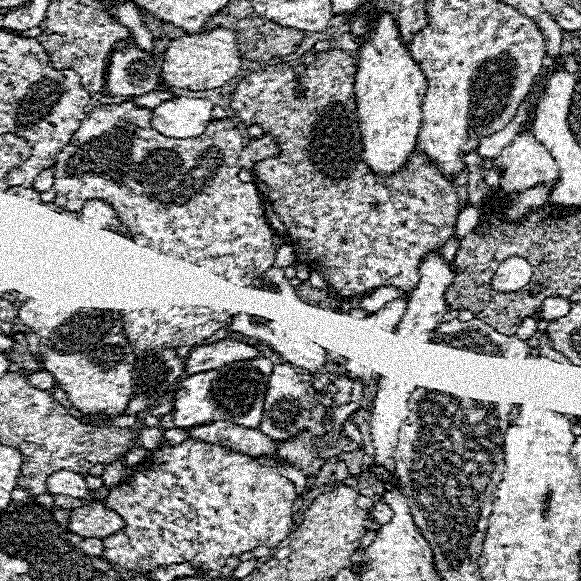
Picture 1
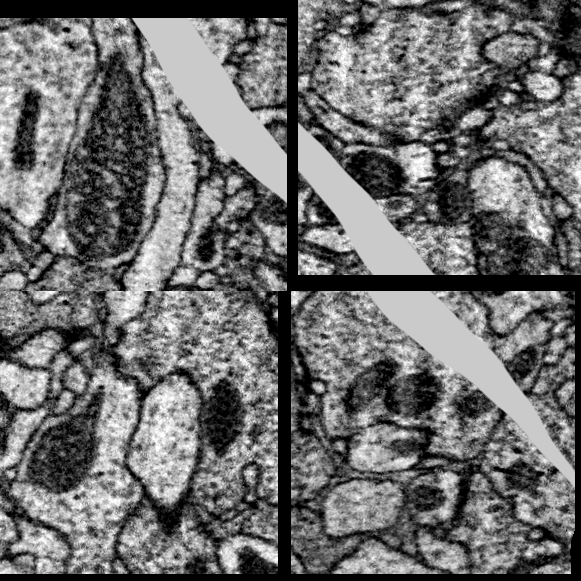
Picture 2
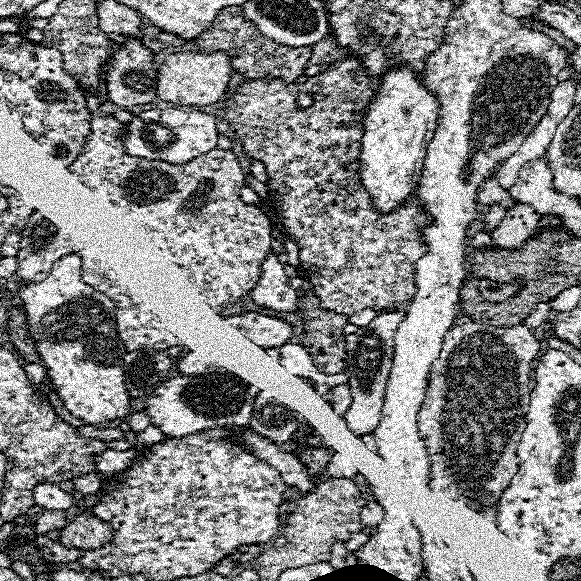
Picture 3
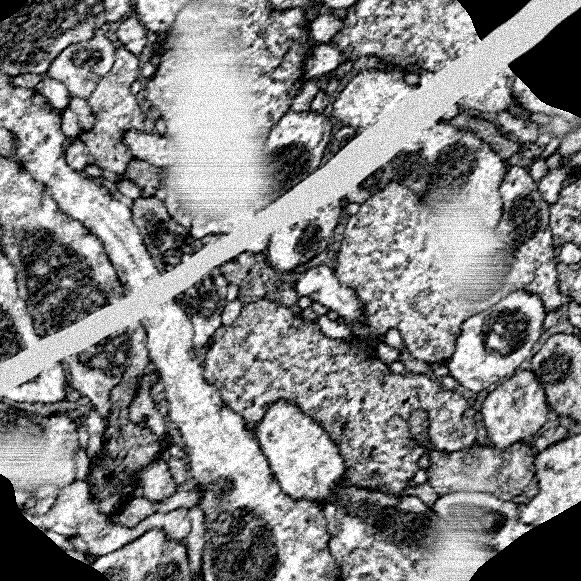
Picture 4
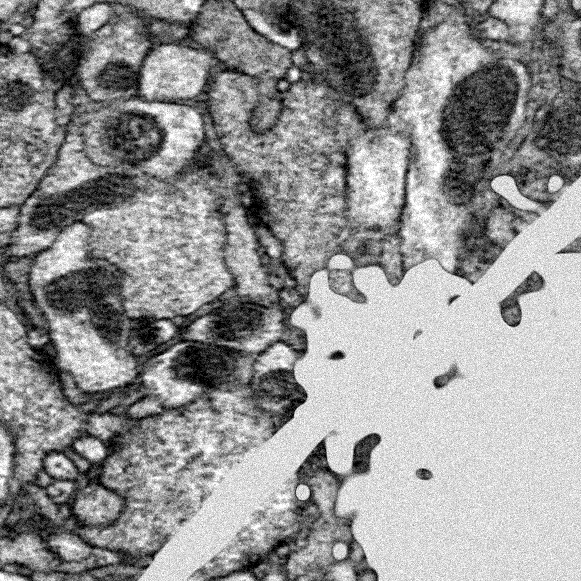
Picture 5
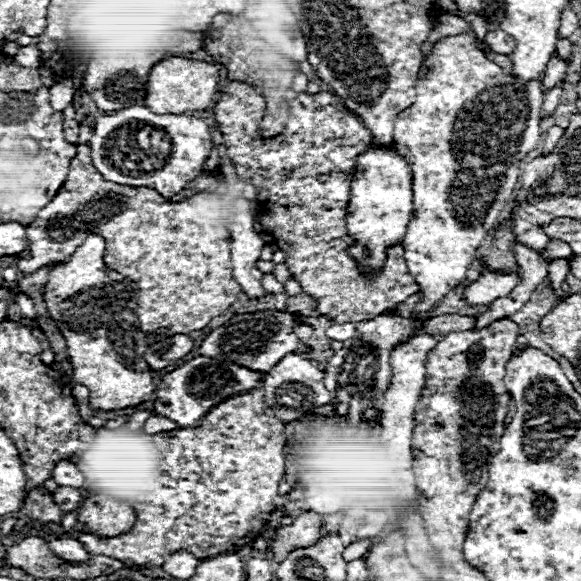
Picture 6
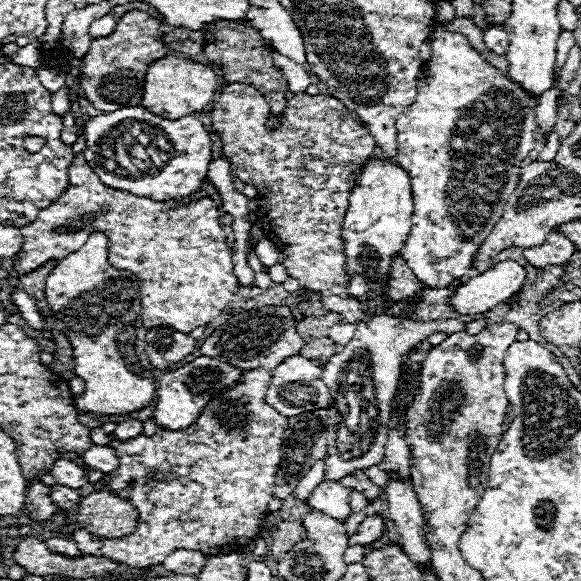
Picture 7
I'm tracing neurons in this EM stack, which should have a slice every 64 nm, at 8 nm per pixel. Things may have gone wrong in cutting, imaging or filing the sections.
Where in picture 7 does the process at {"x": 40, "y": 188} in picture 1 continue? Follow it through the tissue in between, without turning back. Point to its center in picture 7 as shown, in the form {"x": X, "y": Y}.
{"x": 4, "y": 242}

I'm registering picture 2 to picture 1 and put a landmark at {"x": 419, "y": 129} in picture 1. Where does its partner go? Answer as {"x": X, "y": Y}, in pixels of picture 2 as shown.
{"x": 138, "y": 424}

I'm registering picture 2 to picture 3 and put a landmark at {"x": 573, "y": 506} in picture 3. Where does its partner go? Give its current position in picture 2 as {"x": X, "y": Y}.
{"x": 30, "y": 63}

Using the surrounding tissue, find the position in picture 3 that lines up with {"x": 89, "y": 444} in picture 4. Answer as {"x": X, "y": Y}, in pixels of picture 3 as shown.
{"x": 552, "y": 301}

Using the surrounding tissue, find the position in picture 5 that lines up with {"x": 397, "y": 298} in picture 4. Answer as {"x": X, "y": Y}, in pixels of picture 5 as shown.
{"x": 202, "y": 231}

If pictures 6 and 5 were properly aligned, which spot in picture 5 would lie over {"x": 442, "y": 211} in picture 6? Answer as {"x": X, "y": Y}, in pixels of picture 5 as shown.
{"x": 434, "y": 202}

